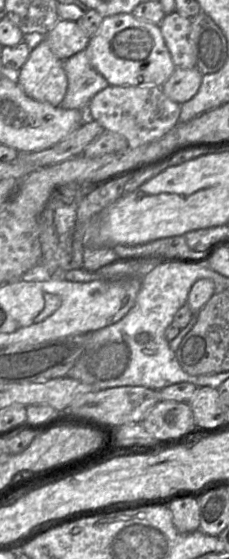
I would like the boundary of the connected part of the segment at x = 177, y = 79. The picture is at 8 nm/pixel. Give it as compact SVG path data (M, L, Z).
M196 67L175 68L173 74L161 86L161 90L169 99L181 105L197 94L202 76Z

